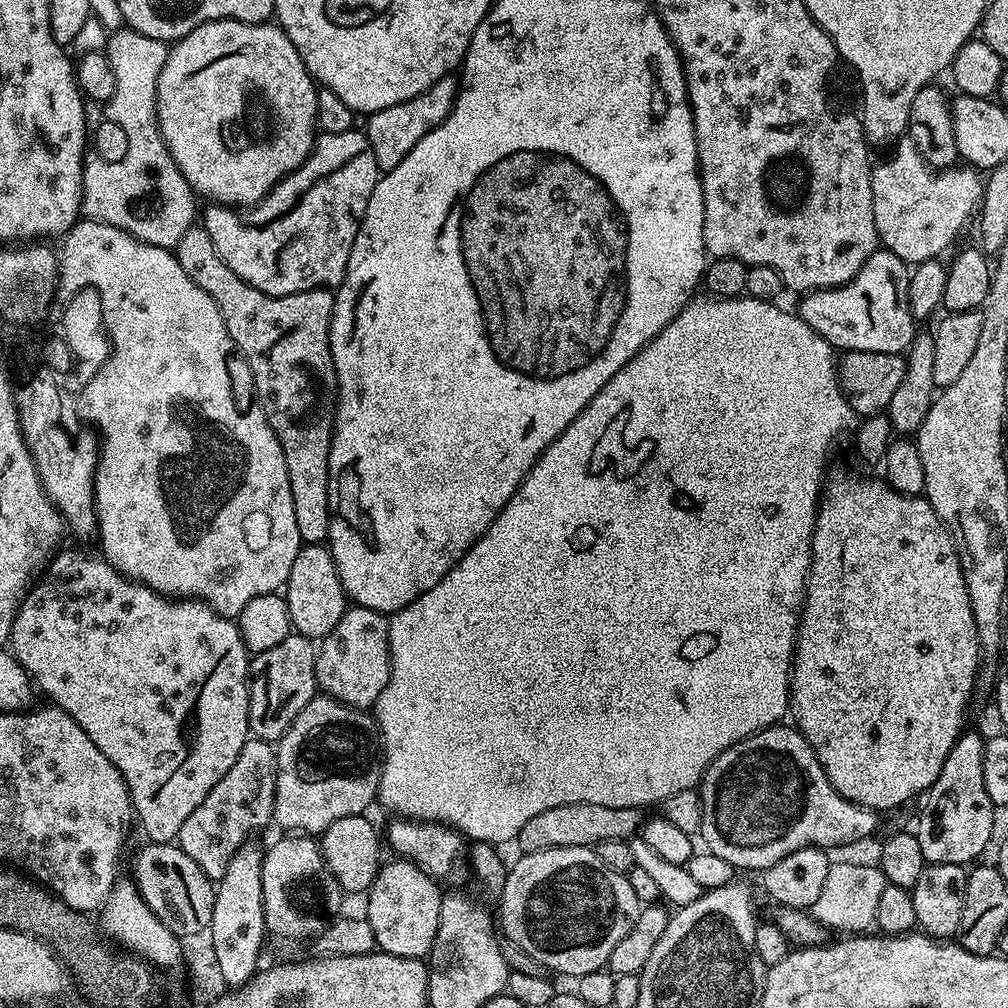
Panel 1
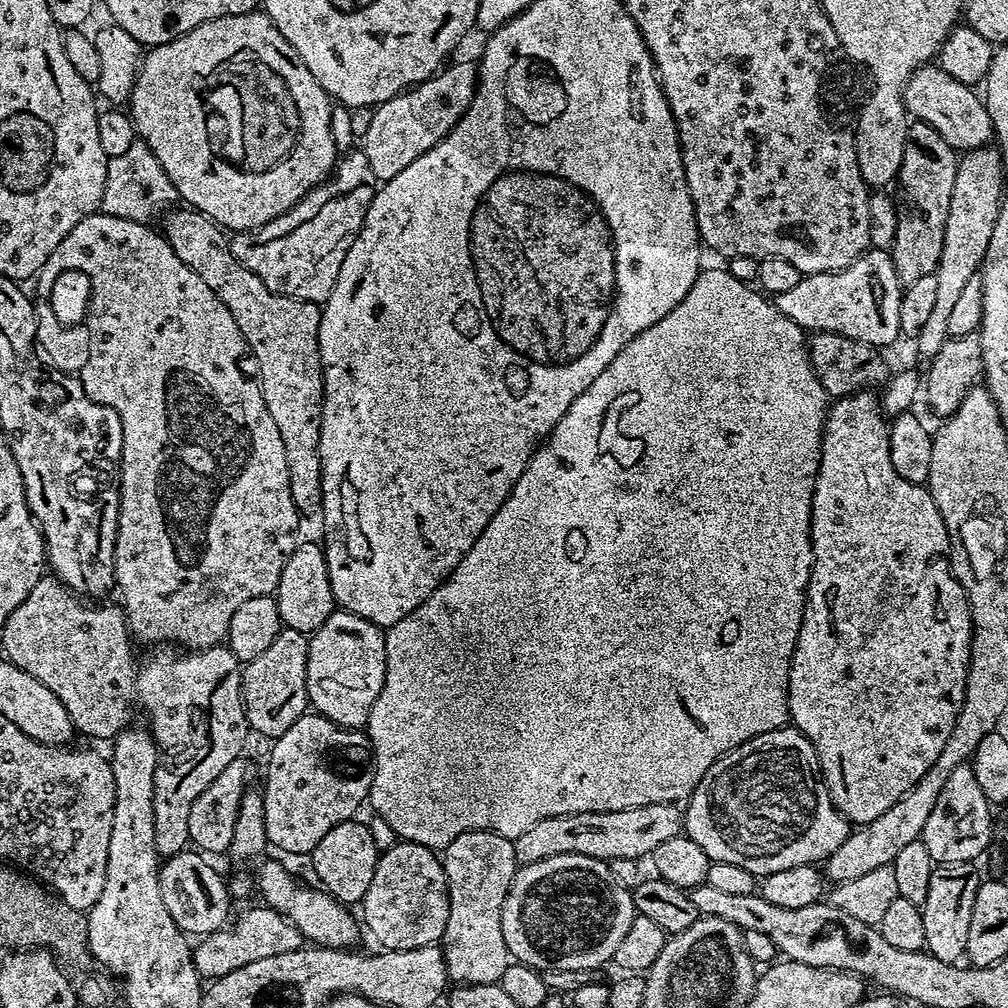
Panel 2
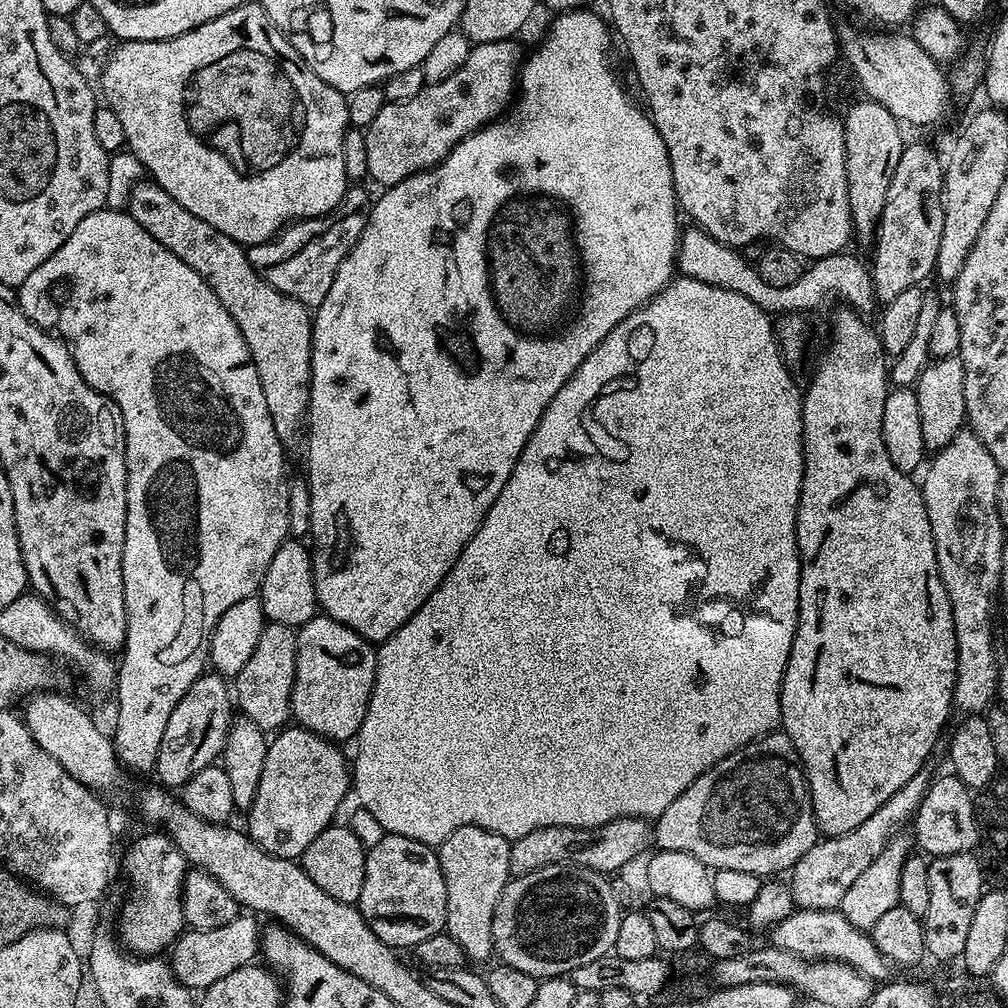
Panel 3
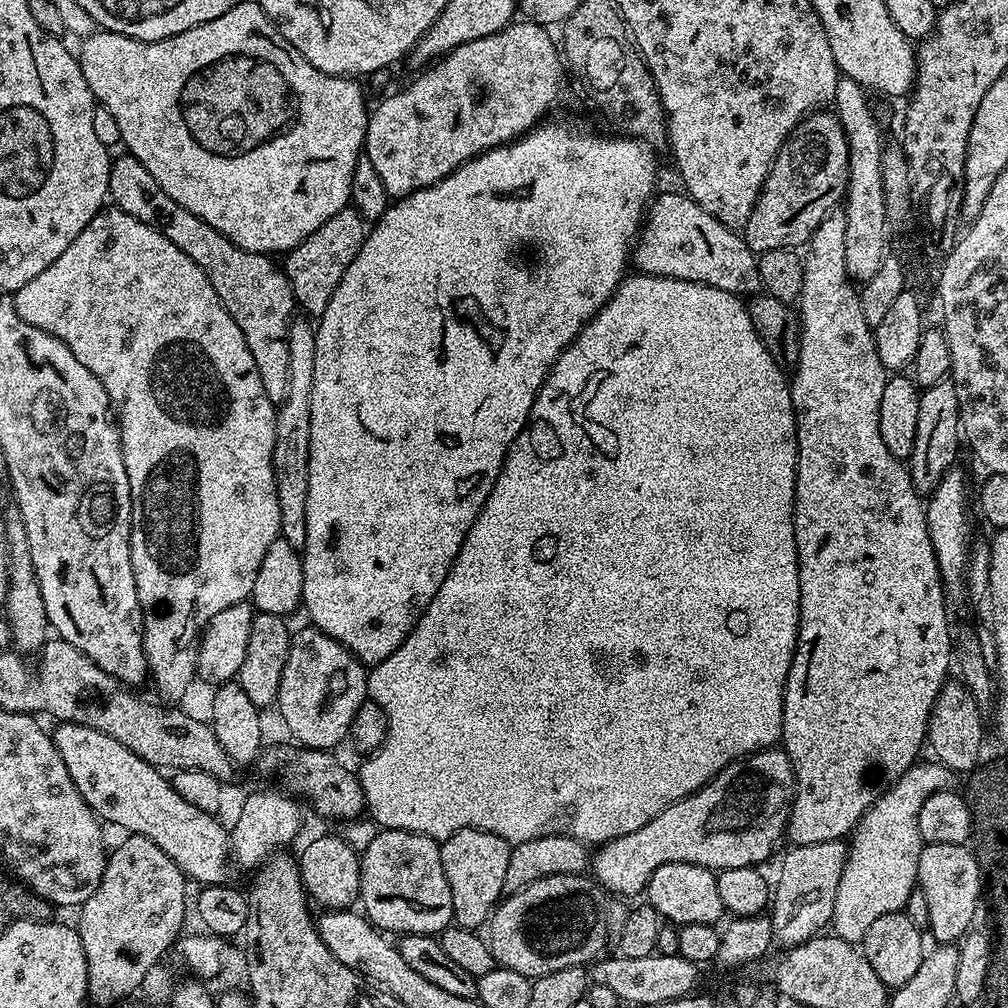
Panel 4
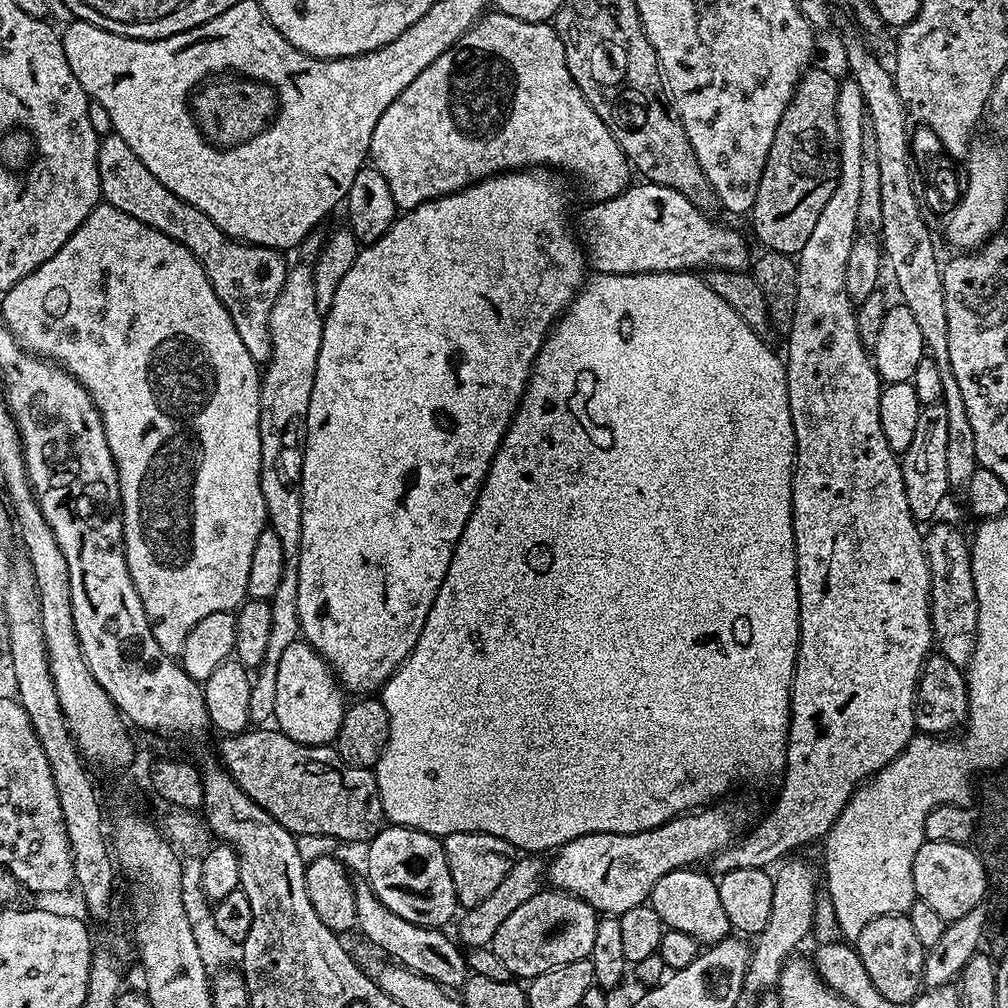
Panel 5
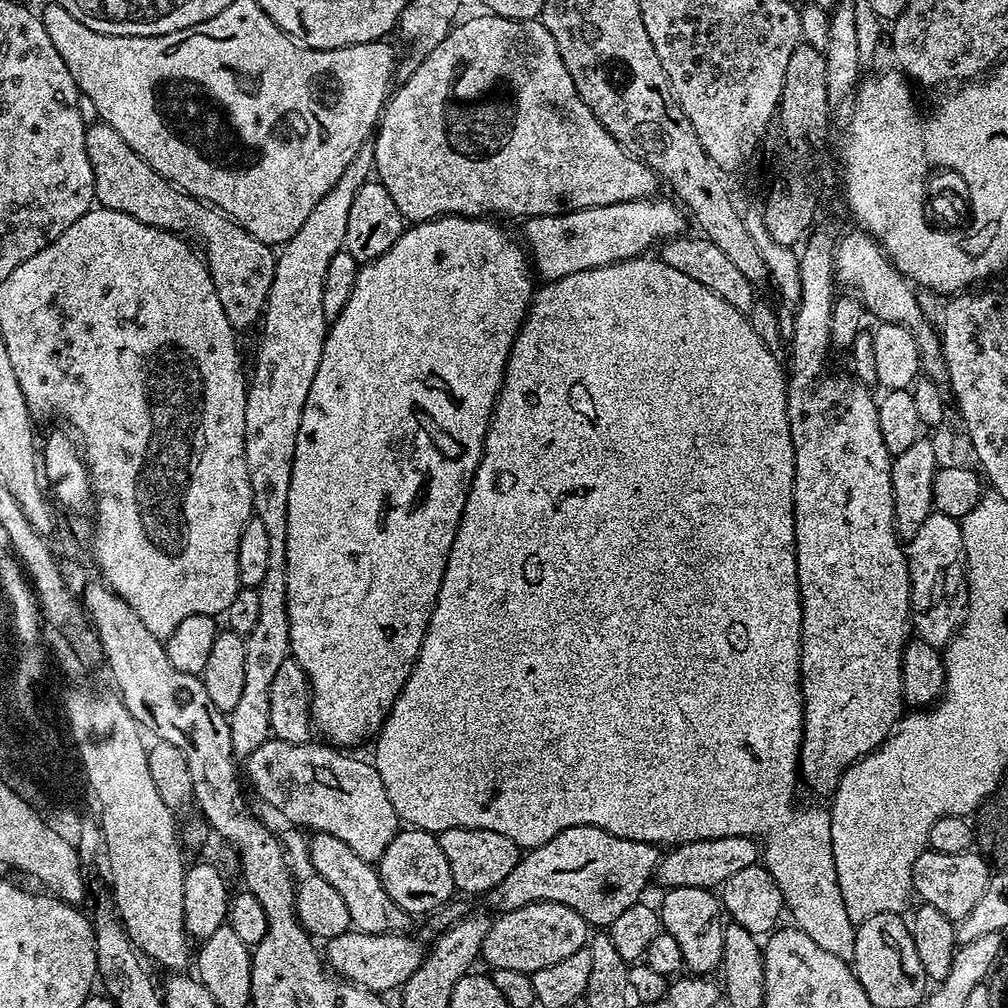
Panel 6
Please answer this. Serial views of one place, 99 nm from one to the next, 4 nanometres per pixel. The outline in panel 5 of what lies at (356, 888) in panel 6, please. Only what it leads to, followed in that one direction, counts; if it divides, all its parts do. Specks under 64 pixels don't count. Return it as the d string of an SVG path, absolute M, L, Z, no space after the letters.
M366 882L356 884L354 906L358 908L356 928L369 940L373 949L379 950L385 957L395 963L430 978L434 983L448 990L463 989L464 981L470 973L465 953L455 939L447 936L447 931L439 928L423 928L414 922L406 922L406 918L398 918L394 910L382 906L382 902L374 894L374 890Z

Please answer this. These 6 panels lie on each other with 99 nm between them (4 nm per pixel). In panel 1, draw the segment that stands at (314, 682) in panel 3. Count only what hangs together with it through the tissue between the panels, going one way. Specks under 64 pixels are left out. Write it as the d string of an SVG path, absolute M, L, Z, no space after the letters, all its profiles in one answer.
M350 606L342 614L338 626L334 626L334 630L330 630L330 634L325 640L319 641L316 653L316 683L327 695L344 704L349 704L351 708L368 710L375 705L378 694L382 694L382 690L386 686L392 665L388 653L388 621L389 617L383 612Z

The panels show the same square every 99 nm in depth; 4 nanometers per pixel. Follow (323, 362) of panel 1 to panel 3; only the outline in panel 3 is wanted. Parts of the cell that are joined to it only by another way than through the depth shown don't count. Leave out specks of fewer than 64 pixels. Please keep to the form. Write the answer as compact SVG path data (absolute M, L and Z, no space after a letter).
M145 178L137 182L134 190L131 191L126 210L134 218L134 222L138 222L138 226L142 226L146 234L150 234L150 238L162 242L162 246L166 246L170 254L182 258L182 262L186 262L190 270L200 275L206 282L206 286L210 286L210 290L218 294L218 302L222 302L222 306L230 310L230 318L238 322L238 330L242 330L242 338L246 338L246 346L250 350L252 361L262 382L266 410L270 410L270 418L274 422L274 430L281 444L288 450L298 447L299 444L301 447L306 436L308 399L312 389L310 381L312 378L313 313L302 302L282 294L274 286L270 286L270 282L266 282L259 276L254 266L250 266L245 245L234 242L229 236L222 234L222 230L214 230L214 226L202 222L202 218L194 218L194 214L190 214L186 206L174 202L174 198L170 198L170 194L166 194L166 190L162 190L162 186L158 186L151 179Z

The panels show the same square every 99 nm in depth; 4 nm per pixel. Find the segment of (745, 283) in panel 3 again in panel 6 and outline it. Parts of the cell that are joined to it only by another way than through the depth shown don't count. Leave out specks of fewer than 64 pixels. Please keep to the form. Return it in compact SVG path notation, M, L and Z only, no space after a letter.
M656 199L614 202L610 206L594 206L553 216L527 217L523 221L523 243L539 279L541 276L541 281L551 282L582 270L610 266L620 260L633 260L635 256L645 255L651 244L656 246L681 235L685 231L685 213L668 200Z

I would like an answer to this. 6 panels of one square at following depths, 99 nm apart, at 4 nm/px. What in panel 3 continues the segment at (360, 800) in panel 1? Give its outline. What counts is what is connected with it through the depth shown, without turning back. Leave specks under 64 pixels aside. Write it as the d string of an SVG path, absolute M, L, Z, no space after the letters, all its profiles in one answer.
M299 726L285 727L275 739L268 746L262 778L258 781L258 794L254 794L254 802L246 812L246 831L262 850L278 858L299 861L306 846L310 846L310 842L314 842L314 838L318 838L318 834L322 834L322 830L326 830L337 819L336 811L340 803L350 796L350 760L344 757L340 749L343 747L339 743L325 740Z

